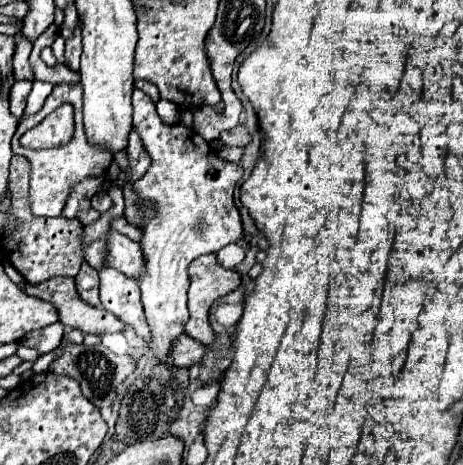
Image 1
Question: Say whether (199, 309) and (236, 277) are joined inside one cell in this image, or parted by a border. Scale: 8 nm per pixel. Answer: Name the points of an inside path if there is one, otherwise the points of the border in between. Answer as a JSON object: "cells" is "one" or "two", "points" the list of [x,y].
{"cells":"one","points":[[211,287]]}

